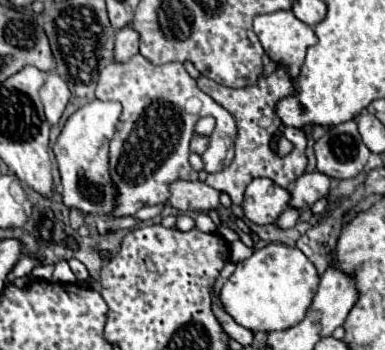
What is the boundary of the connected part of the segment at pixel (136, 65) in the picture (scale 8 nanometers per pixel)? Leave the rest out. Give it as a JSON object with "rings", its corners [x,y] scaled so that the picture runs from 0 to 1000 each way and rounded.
{"rings":[[[366,154],[345,160],[335,183],[294,177],[257,206],[247,274],[319,297],[319,326],[283,423],[283,509],[304,537],[288,617],[304,623],[345,617],[371,589],[434,577],[444,560],[439,526],[455,514],[512,514],[486,451],[501,360],[517,337],[590,326],[590,360],[610,360],[605,331],[522,263],[465,177],[403,189]]]}

